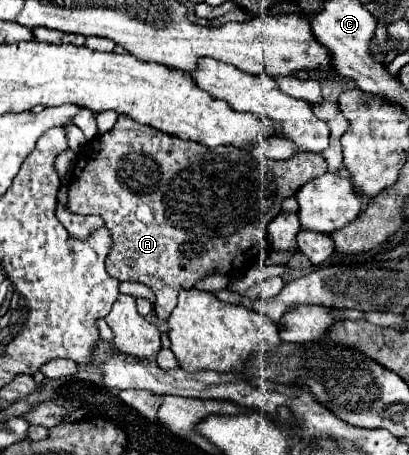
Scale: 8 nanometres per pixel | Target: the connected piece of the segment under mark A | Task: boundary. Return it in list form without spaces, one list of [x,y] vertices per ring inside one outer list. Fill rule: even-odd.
[[[119,116],[113,130],[95,136],[77,154],[67,192],[67,208],[69,212],[99,214],[105,218],[105,226],[113,236],[113,248],[105,260],[109,276],[119,282],[129,280],[149,286],[157,296],[155,314],[161,320],[167,320],[177,306],[179,292],[193,288],[193,284],[205,278],[211,270],[237,276],[241,270],[251,268],[261,250],[259,232],[263,232],[263,226],[267,226],[281,212],[281,202],[293,196],[303,182],[319,178],[325,172],[327,162],[319,154],[299,152],[281,162],[255,158],[253,154],[233,146],[207,148],[197,142],[185,142],[151,126],[137,124],[129,116]]]

